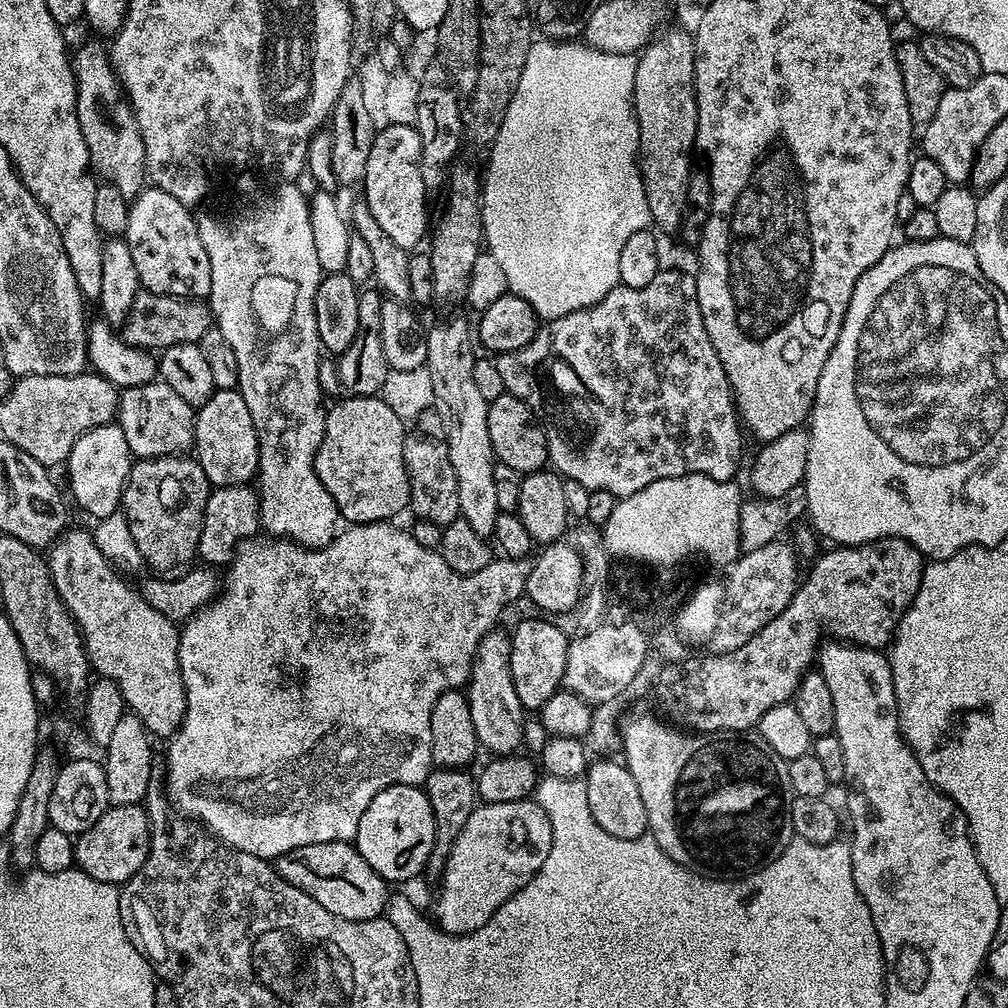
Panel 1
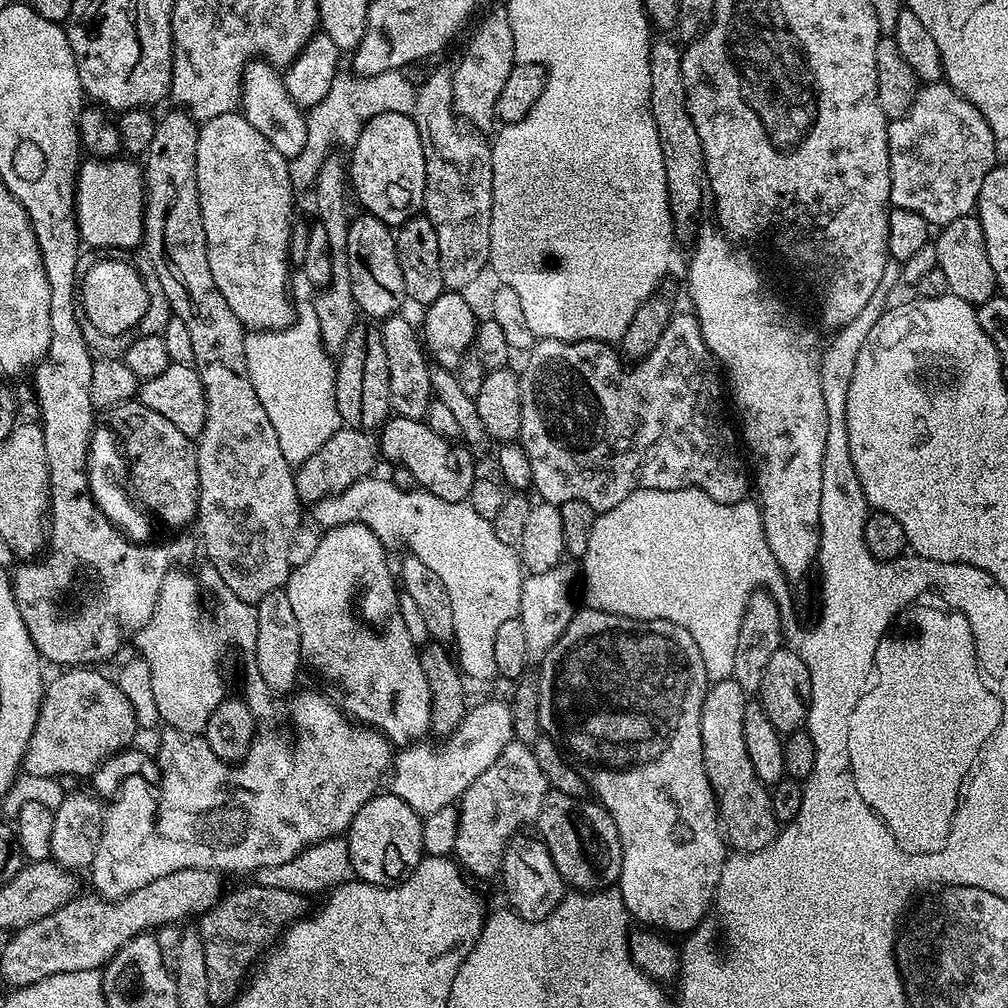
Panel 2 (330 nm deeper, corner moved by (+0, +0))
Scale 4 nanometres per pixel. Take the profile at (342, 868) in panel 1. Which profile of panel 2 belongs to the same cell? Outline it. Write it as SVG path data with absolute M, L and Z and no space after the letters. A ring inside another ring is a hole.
M191 868L164 875L118 901L109 901L96 894L75 896L52 914L17 929L11 935L13 937L2 948L2 978L10 987L17 988L37 984L54 974L77 973L78 970L99 971L134 937L167 924L181 923L180 920L188 916L195 917L209 912L222 898L220 880L221 877L215 872Z

